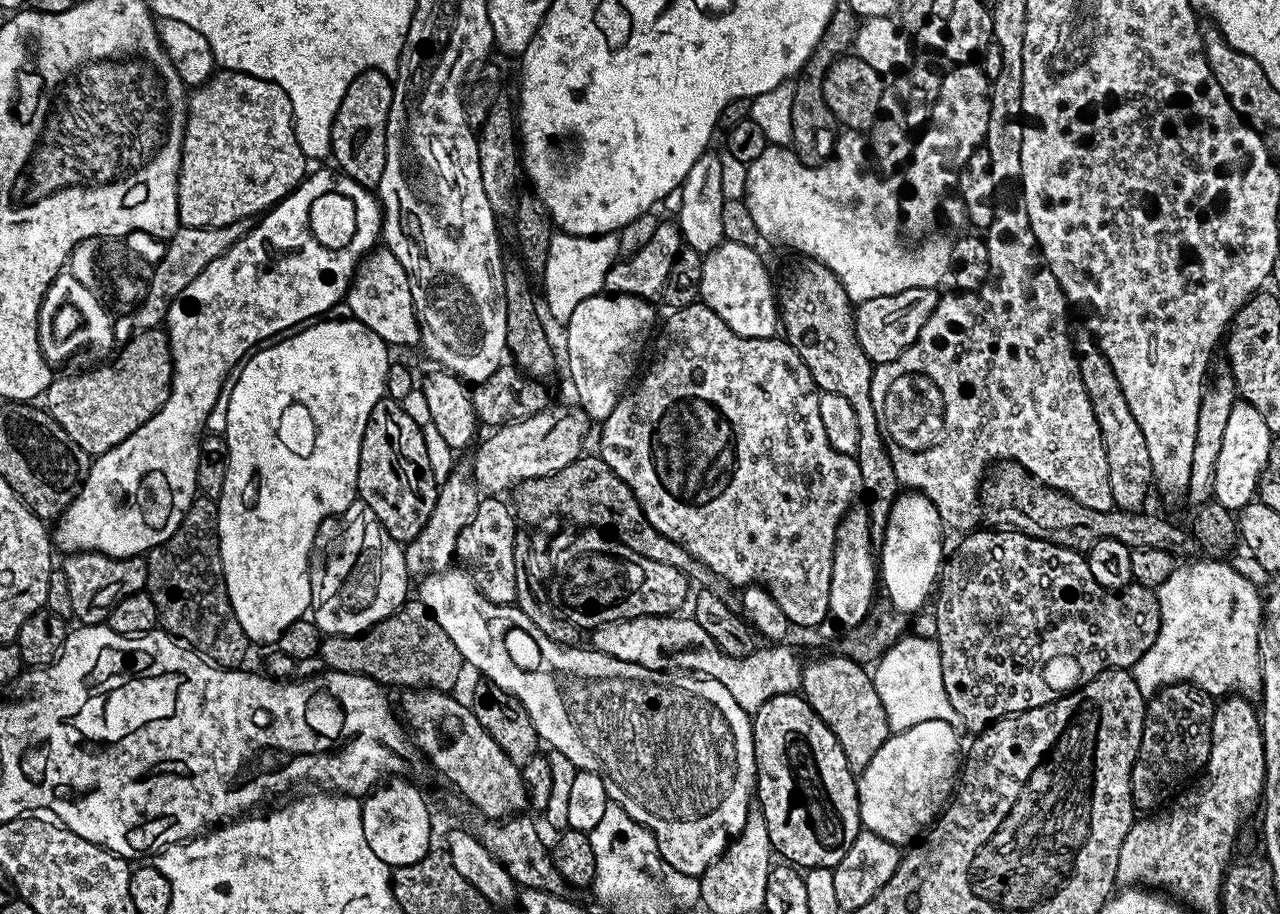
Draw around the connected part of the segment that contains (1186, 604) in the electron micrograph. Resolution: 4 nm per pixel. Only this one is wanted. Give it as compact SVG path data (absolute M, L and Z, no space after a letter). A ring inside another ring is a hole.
M1201 558L1189 561L1188 566L1184 564L1177 565L1177 568L1171 572L1169 578L1166 578L1166 582L1160 583L1159 586L1154 590L1156 594L1156 601L1159 606L1159 630L1158 637L1155 638L1153 646L1150 646L1150 649L1147 650L1146 654L1142 656L1136 662L1132 668L1131 673L1135 678L1135 681L1138 683L1138 688L1141 690L1145 698L1151 698L1160 691L1161 688L1164 688L1166 684L1174 683L1187 683L1193 684L1196 688L1202 690L1208 696L1213 698L1220 698L1225 695L1224 692L1224 682L1230 682L1232 685L1236 686L1235 688L1245 699L1251 701L1257 701L1261 694L1262 686L1262 664L1264 657L1264 650L1260 644L1260 632L1264 630L1264 600L1259 592L1259 587L1250 582L1248 578L1239 574L1234 570L1232 564L1229 561L1224 560L1220 562L1218 558L1206 558L1210 560L1200 560Z

